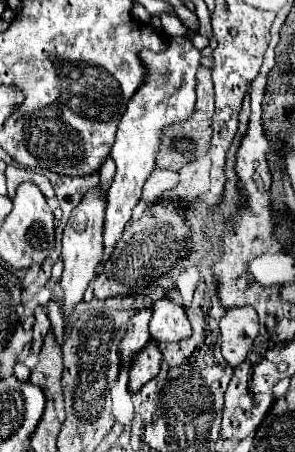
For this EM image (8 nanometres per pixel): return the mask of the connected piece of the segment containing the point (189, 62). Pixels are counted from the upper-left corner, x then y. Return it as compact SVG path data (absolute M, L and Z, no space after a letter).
M176 36L176 38L170 38L168 40L168 48L154 54L154 52L140 52L140 60L142 60L142 66L146 68L146 76L144 76L144 84L136 90L136 94L130 98L128 106L126 106L126 112L122 114L120 118L120 124L118 124L118 132L116 132L116 142L112 146L112 152L110 156L114 158L116 162L116 174L114 174L114 180L106 192L106 220L104 220L104 258L108 258L114 250L114 244L116 240L122 236L124 232L124 226L130 222L132 218L132 208L140 202L142 198L142 186L146 182L146 178L150 176L152 168L154 168L154 160L156 160L156 152L158 152L158 146L160 146L160 132L162 128L166 128L168 124L174 124L174 122L182 122L186 120L192 110L194 110L194 102L196 102L196 92L194 92L194 86L196 86L196 70L200 66L200 52L192 46L192 42L188 42L186 38L182 36Z

